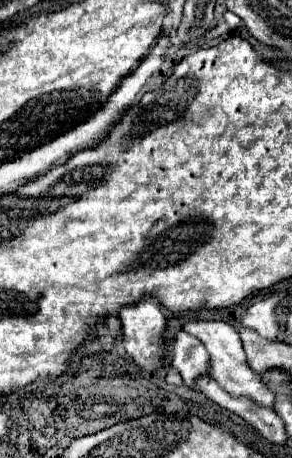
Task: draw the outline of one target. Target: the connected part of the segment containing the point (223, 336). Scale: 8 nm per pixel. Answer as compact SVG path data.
M191 321L191 323L185 325L185 331L203 341L203 345L207 347L207 351L211 355L211 371L209 373L229 395L233 395L233 397L249 397L253 403L273 409L275 395L263 383L263 377L249 367L243 345L241 345L239 331L233 325L223 323L223 321Z

